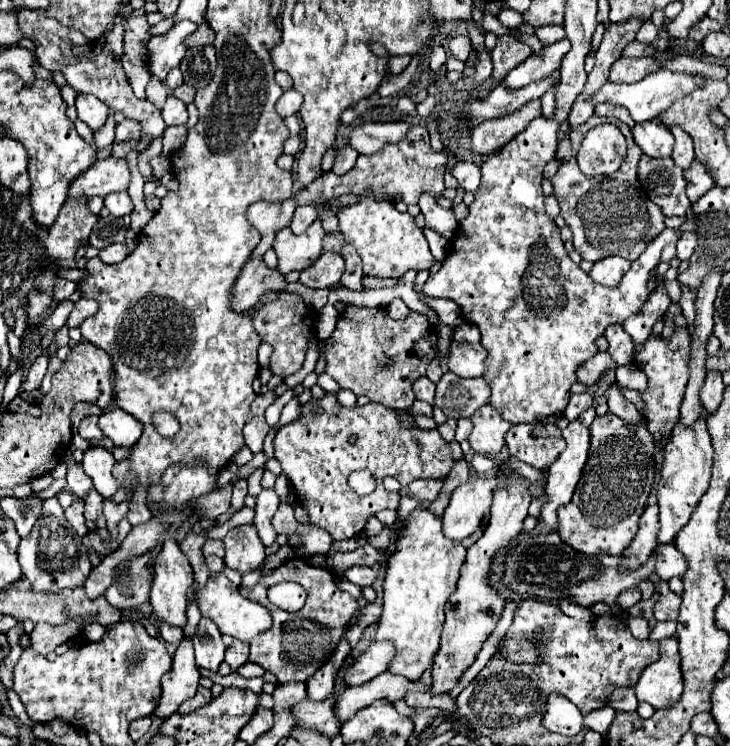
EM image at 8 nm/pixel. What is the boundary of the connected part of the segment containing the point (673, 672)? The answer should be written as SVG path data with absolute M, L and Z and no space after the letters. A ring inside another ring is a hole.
M662 639L660 659L646 667L634 687L638 701L650 703L654 709L666 709L682 695L682 673L678 639Z

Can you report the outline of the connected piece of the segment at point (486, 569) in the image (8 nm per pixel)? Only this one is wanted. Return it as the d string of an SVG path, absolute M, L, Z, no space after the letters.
M522 479L520 485L516 483L514 487L502 487L502 491L494 495L488 527L484 529L484 535L472 547L468 547L468 557L460 571L458 589L446 601L446 623L440 639L440 651L436 653L432 665L432 693L450 693L454 689L456 681L462 677L462 671L474 663L484 641L500 621L506 599L490 585L492 565L496 553L506 549L508 543L522 531L522 521L528 515L530 501L530 495L526 495L526 479Z

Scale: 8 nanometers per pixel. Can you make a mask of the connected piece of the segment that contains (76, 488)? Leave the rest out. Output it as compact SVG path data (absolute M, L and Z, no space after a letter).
M68 461L68 491L74 493L76 497L86 497L86 491L92 487L92 481L90 477L84 473L82 465L80 463L74 463L74 461Z

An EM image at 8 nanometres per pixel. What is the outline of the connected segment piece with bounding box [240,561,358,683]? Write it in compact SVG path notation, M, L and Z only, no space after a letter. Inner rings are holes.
M304 561L284 563L272 575L260 577L254 589L248 591L240 587L240 593L270 609L274 625L270 631L266 631L266 635L258 637L258 643L250 643L250 661L262 665L266 671L272 671L278 677L278 683L308 681L336 651L340 637L344 635L346 627L350 625L350 619L358 611L358 601L336 585L332 571L324 567L312 567ZM278 581L298 581L306 589L308 599L300 611L288 613L268 603L266 591L270 585L276 585Z

